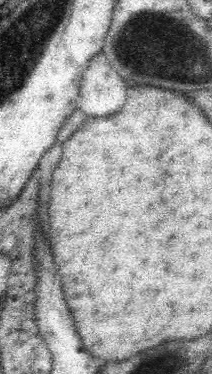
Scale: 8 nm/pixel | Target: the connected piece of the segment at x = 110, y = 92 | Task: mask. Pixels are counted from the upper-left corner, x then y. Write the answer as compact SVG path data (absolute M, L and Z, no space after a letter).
M100 51L90 60L79 88L79 108L87 117L106 117L116 114L126 104L130 87Z

